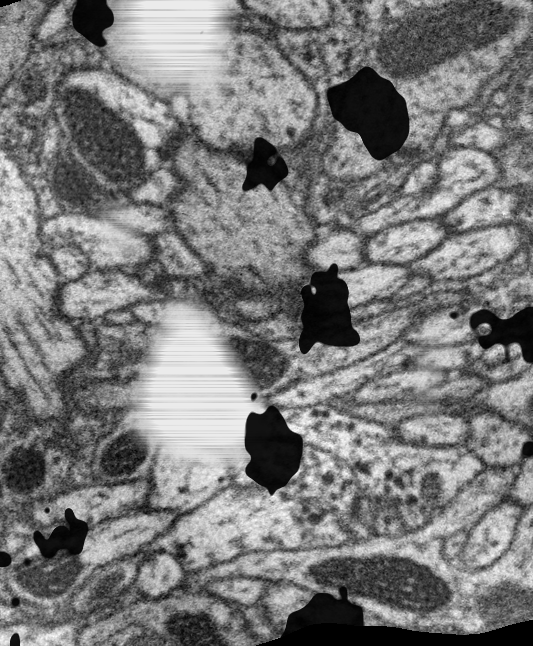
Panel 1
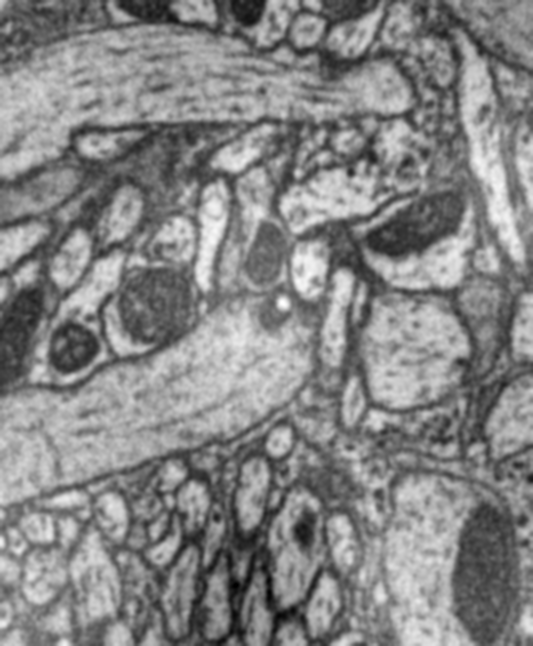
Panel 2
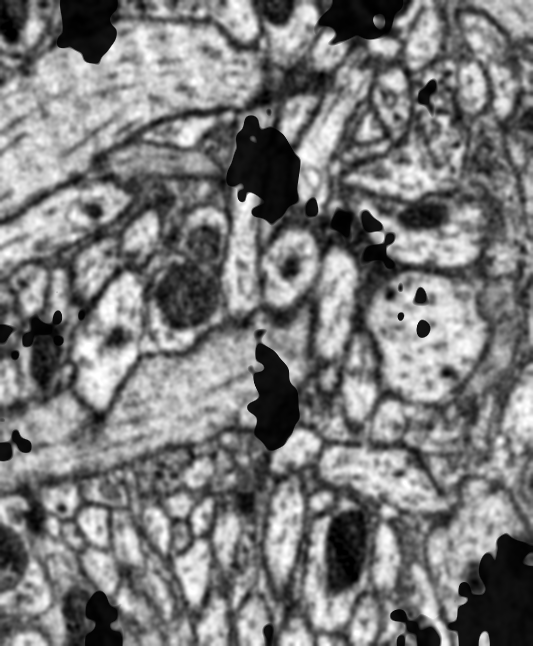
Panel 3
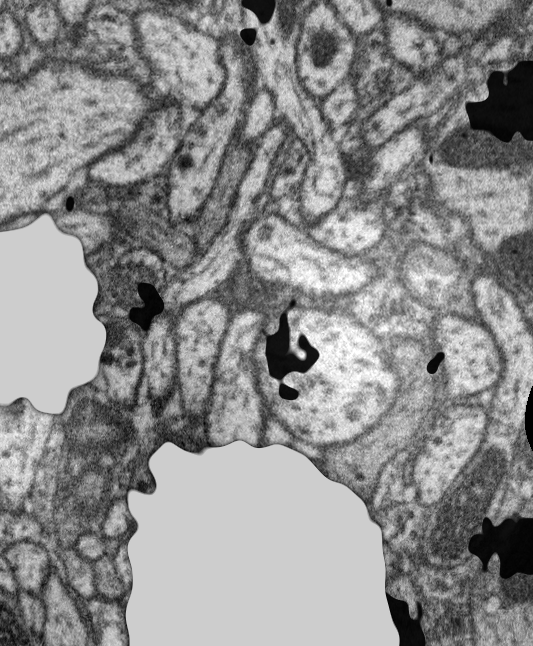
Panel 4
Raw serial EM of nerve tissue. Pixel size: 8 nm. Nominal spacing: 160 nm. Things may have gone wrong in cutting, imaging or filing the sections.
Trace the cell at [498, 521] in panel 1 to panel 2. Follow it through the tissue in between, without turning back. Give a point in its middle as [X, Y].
[40, 526]

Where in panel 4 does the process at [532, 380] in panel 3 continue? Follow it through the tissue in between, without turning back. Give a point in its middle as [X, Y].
[460, 430]

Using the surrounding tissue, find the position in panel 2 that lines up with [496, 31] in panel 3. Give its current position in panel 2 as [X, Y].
[461, 20]

